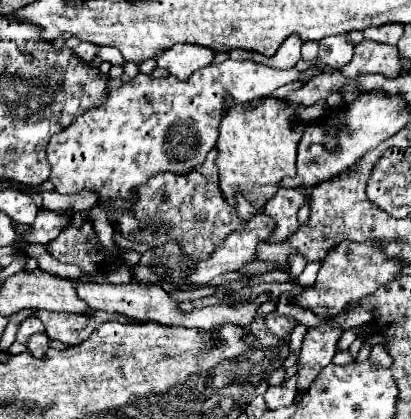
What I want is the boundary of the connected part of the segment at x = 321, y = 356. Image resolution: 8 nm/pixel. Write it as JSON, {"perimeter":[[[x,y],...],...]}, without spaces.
{"perimeter":[[[326,322],[318,328],[308,328],[298,358],[298,394],[304,394],[320,370],[332,362],[340,334],[340,328],[332,328]]]}

